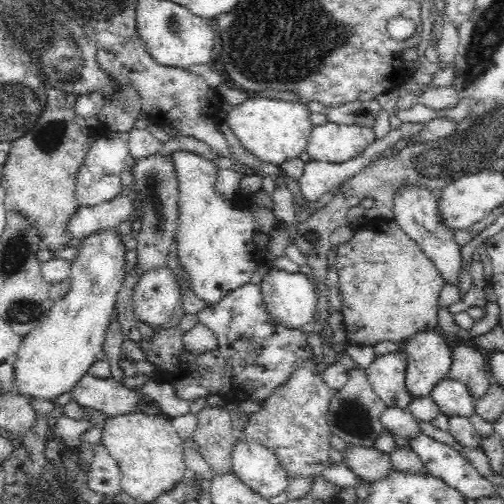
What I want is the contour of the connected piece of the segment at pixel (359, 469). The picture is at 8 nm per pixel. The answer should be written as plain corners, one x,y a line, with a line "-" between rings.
348,444
346,458
348,468
362,480
372,483
386,478
392,470
396,470
392,463
390,453
383,453
376,447
366,448
364,445

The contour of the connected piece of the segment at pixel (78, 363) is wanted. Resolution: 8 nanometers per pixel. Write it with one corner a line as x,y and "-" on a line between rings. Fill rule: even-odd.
102,229
87,237
78,246
74,262
71,263
70,290
62,300
55,301
42,320
19,344
19,350
14,355
14,381
18,394
34,400
51,401
63,394
71,392
79,380
82,380
88,370
97,362
103,353
106,330
110,324
110,317
117,302
117,292
125,279
125,249
115,230

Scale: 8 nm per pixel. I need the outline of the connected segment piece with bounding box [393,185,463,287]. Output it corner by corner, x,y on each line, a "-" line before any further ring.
420,185
404,186
395,196
393,218
400,228
416,241
420,249
436,265
437,271
444,279
445,285
457,286
460,284
460,269
462,268
461,247
454,239
454,231
445,227
441,220
440,209
437,208
438,195

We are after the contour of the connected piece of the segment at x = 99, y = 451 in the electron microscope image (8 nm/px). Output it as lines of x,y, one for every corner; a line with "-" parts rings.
102,444
93,445
93,463
88,477
88,486
94,493
103,495
115,495
121,491
119,486
120,467
108,454
108,450

